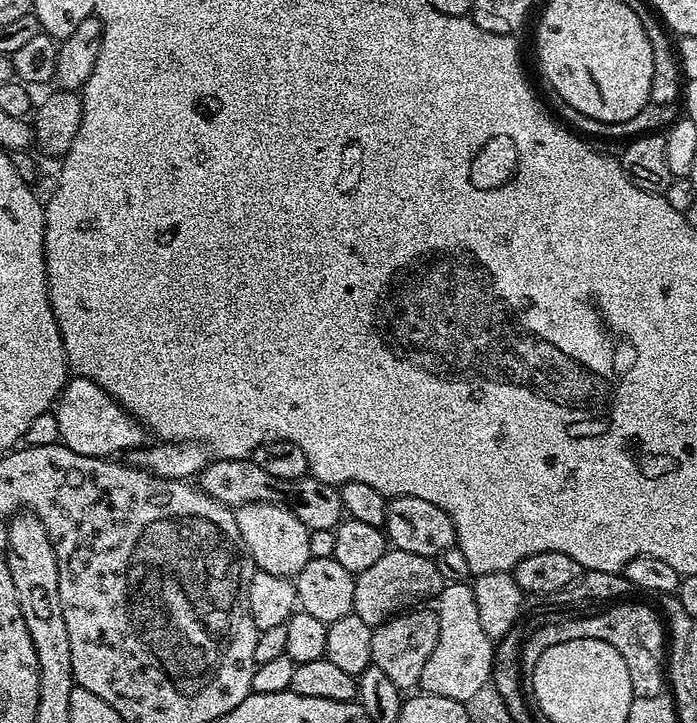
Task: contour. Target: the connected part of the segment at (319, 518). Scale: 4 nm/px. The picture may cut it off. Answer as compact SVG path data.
M251 458L247 460L213 459L198 475L200 491L233 510L244 504L280 504L289 508L310 530L333 530L344 516L344 507L337 485L322 482L311 474L297 480L274 478L266 474Z

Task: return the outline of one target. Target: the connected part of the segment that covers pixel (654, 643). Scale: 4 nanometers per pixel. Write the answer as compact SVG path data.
M616 604L600 610L600 636L602 642L614 646L630 670L633 697L654 698L666 688L666 624L652 608L644 604Z

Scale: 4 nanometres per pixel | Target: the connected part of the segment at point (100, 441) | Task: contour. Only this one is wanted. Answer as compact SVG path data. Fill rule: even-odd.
M73 375L65 384L54 405L54 411L58 418L60 443L74 450L74 454L112 458L118 454L115 452L126 454L145 443L144 425L138 423L113 396L106 394L102 386L81 376Z

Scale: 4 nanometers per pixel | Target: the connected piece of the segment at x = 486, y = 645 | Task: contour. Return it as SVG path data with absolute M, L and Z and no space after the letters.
M445 583L440 595L434 600L434 611L438 618L438 642L434 642L434 650L422 669L419 691L430 696L469 702L492 679L494 651L493 640L478 623L478 605L474 602L471 583Z

